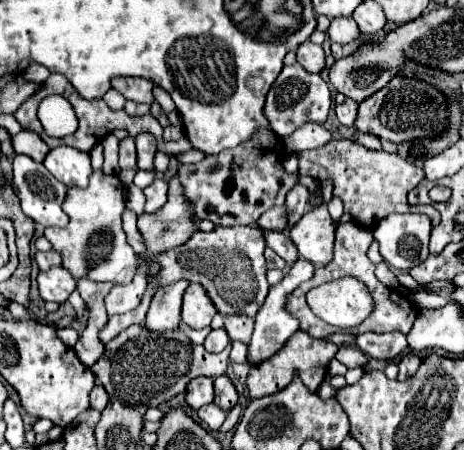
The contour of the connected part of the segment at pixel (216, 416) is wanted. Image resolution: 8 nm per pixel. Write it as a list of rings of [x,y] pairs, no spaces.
[[[214,403],[204,405],[202,409],[198,409],[198,419],[200,419],[200,423],[202,423],[206,429],[210,429],[210,431],[218,431],[220,425],[224,423],[224,417],[226,417],[226,413],[224,413],[222,409],[218,409]]]

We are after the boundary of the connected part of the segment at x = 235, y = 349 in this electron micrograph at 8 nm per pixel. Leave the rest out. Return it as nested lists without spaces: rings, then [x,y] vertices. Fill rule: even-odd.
[[[234,341],[232,343],[232,353],[230,353],[230,361],[232,363],[244,363],[246,361],[246,345],[240,343],[240,341]]]

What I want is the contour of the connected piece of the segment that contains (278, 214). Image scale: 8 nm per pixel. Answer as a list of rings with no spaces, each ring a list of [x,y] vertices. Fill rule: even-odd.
[[[274,205],[262,217],[258,219],[258,225],[264,229],[274,229],[274,231],[284,231],[288,225],[288,211],[286,205]]]

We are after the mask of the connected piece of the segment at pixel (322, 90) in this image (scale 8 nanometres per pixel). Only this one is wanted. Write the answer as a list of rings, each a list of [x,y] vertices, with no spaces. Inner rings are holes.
[[[300,63],[286,65],[274,85],[270,87],[270,93],[266,97],[266,119],[270,121],[274,133],[278,137],[290,135],[294,129],[298,129],[306,121],[324,123],[330,109],[330,87],[326,81],[322,81],[320,75],[308,73]]]

